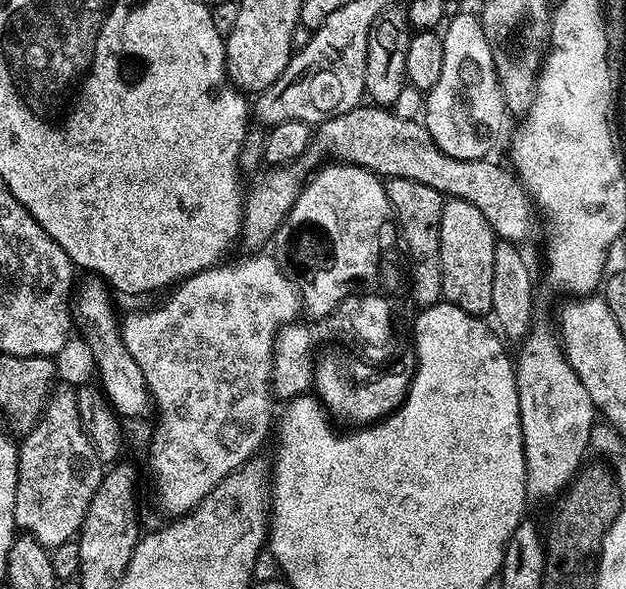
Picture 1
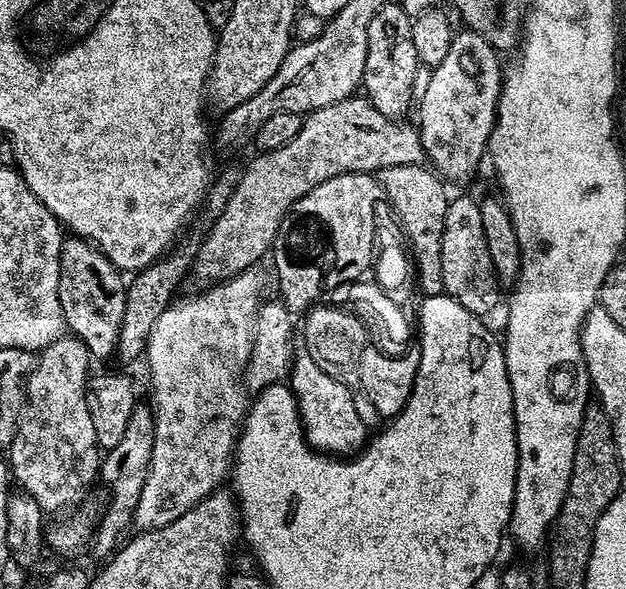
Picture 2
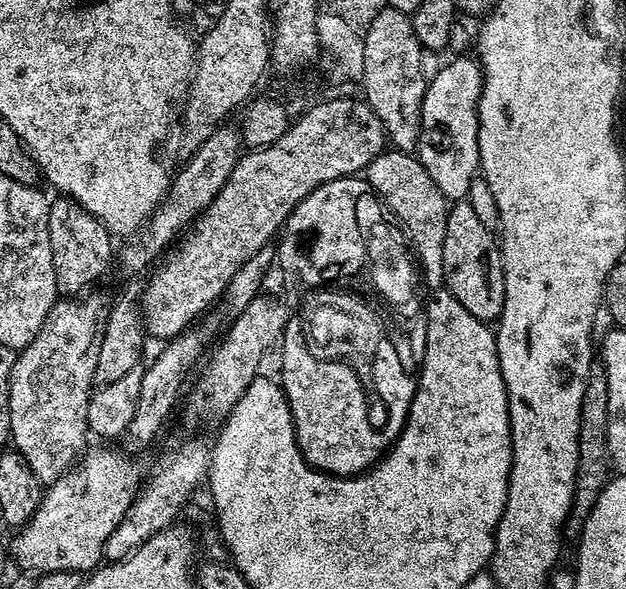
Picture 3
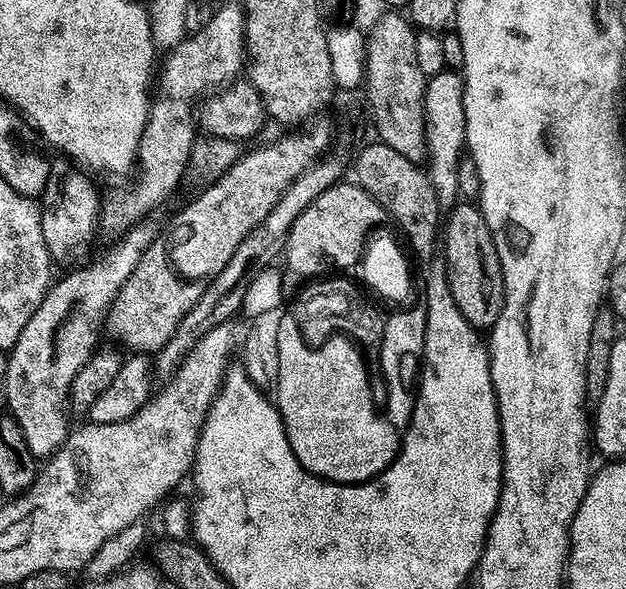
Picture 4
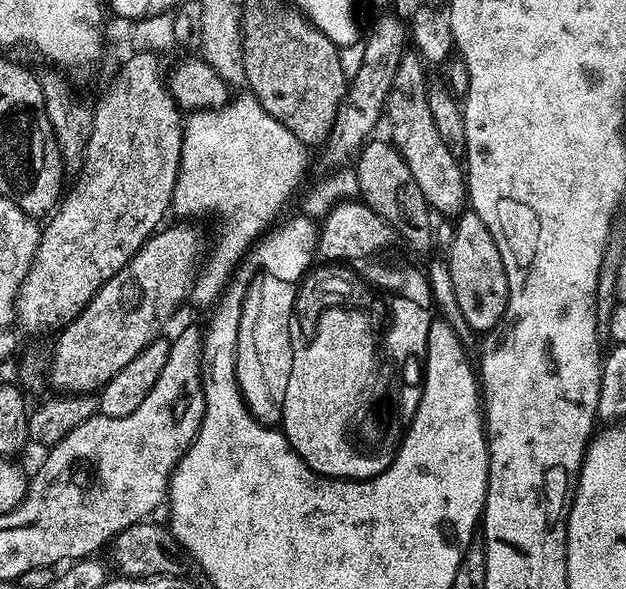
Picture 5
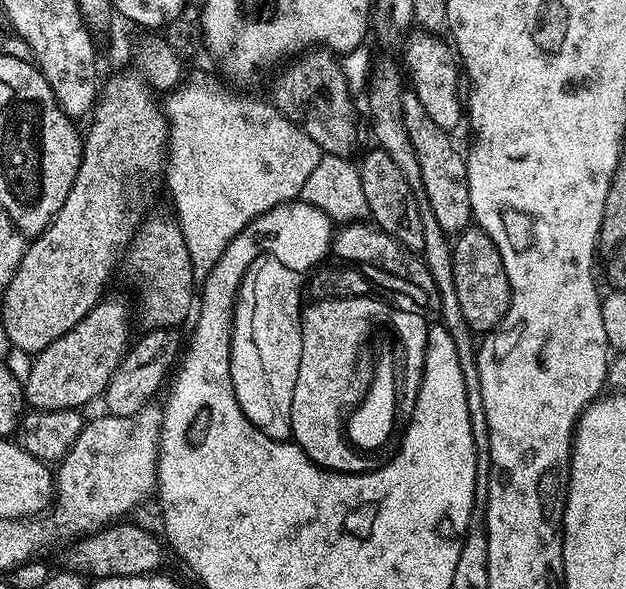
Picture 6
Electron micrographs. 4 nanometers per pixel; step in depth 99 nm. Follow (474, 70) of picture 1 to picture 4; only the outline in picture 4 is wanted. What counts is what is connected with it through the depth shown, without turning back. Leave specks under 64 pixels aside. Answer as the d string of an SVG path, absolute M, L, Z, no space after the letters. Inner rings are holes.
M445 70L427 77L424 86L424 124L427 127L430 149L430 175L441 209L453 207L460 196L458 162L466 150L466 114L464 113L464 78L459 71Z

